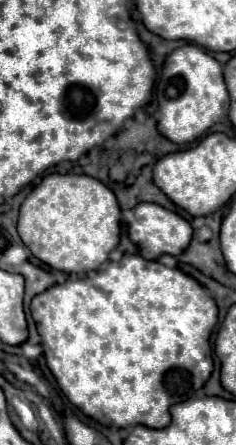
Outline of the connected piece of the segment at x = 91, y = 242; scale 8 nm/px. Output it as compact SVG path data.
M51 173L25 197L17 231L29 251L45 265L65 273L99 269L119 243L121 209L111 189L89 175Z

